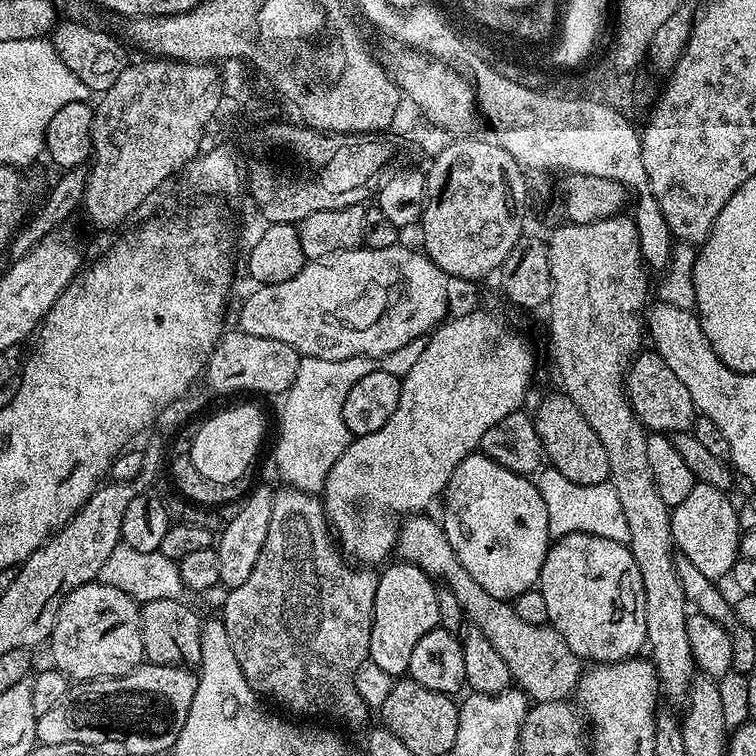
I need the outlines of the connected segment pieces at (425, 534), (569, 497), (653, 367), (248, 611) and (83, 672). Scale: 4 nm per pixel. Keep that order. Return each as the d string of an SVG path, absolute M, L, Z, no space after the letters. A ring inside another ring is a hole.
M412 514L401 523L400 535L396 537L395 555L403 563L421 568L426 575L438 578L443 587L457 595L467 621L481 630L495 650L502 654L503 661L510 668L515 687L519 688L529 701L541 704L555 700L568 700L576 691L582 675L580 657L566 646L564 639L548 624L533 626L514 614L511 603L486 594L470 574L458 562L450 538L446 538L443 523L431 520L428 514ZM581 667L581 668L580 668Z
M544 466L538 473L538 487L542 502L546 502L549 537L585 532L610 538L610 542L626 545L630 542L630 522L626 522L626 514L622 514L622 502L618 502L618 494L611 483L582 486L578 482L570 482L570 478L566 478L557 468Z
M654 350L636 353L628 366L628 375L624 377L624 391L628 394L628 401L636 411L637 418L649 433L687 432L698 419L696 407L686 386L682 386L674 370L670 370L670 366L666 366L664 359Z
M284 486L281 489L281 492L277 491L272 497L270 530L266 533L266 546L262 546L262 554L258 554L258 562L254 562L254 570L250 570L250 578L246 578L246 582L242 582L242 586L231 589L227 593L228 597L224 600L222 619L226 626L226 634L230 634L230 646L234 646L234 654L238 657L238 666L242 666L242 674L246 674L246 682L250 682L250 686L265 701L271 702L273 705L281 704L281 706L276 706L281 709L289 708L290 711L297 712L297 714L292 714L300 718L316 718L316 715L329 716L330 719L337 720L340 724L349 724L352 728L360 728L367 722L370 709L368 704L362 700L362 694L358 694L356 675L361 666L368 661L370 628L374 618L378 576L371 567L353 566L345 559L334 539L334 533L328 523L328 515L324 512L323 503L313 493L303 492L291 486Z
M93 582L78 586L61 604L50 637L51 663L72 682L105 680L145 663L140 625L140 604L122 590Z

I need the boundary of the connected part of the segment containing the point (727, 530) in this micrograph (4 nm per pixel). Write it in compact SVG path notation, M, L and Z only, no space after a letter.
M697 483L687 498L672 513L672 543L679 555L690 558L706 578L723 581L732 571L734 562L740 556L742 529L738 508L728 501L729 497L714 486Z

